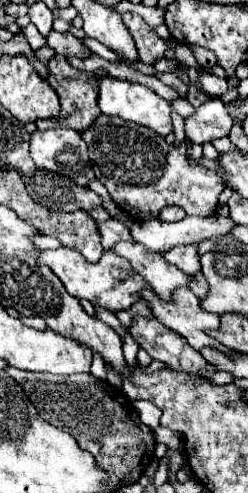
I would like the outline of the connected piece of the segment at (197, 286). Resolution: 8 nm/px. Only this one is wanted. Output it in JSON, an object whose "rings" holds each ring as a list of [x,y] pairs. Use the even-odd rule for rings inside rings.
{"rings":[[[196,272],[192,278],[194,278],[194,280],[188,284],[190,290],[192,290],[194,294],[198,294],[198,296],[204,296],[206,290],[208,290],[208,282],[204,280],[204,274],[202,274],[202,272]]]}

